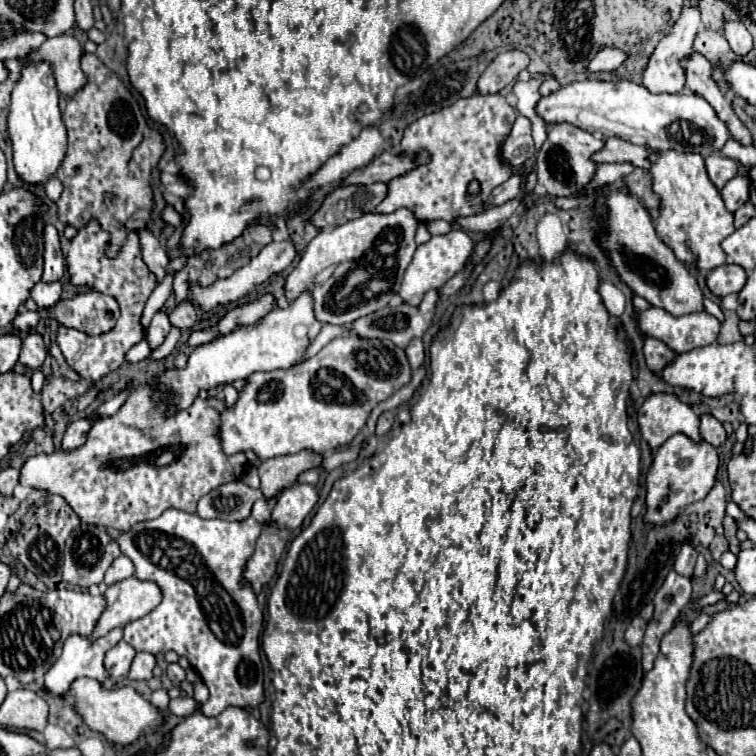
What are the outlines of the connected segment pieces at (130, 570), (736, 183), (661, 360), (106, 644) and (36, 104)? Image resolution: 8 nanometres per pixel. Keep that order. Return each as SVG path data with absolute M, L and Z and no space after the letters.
M118 556L112 564L110 564L110 568L106 570L106 578L104 578L104 584L114 584L114 582L120 582L120 580L124 580L124 578L130 578L130 576L134 576L134 564L132 564L132 560L128 558L128 556Z
M736 174L720 190L720 196L722 196L728 212L736 212L744 202L748 202L748 186L750 186L750 180L746 176L742 176L742 174Z
M644 338L644 360L652 372L660 372L660 368L672 362L672 356L674 352L662 340Z
M120 628L94 642L84 636L70 636L64 644L62 656L46 672L46 690L52 694L64 694L68 690L68 684L82 676L104 682L108 678L108 674L104 672L104 652L112 648L120 638Z
M32 52L20 58L22 70L20 78L12 90L8 128L14 148L14 166L18 176L28 184L46 184L50 176L56 174L58 166L66 156L66 126L58 108L58 88L52 74L50 62L34 62Z

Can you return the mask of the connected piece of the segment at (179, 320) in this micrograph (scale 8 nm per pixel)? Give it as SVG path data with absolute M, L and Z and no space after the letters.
M182 300L170 314L170 322L172 326L180 328L180 330L188 330L194 326L196 322L196 310L194 310L194 304L190 300Z

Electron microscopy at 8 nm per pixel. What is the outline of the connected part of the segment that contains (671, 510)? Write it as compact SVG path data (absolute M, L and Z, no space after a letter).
M686 434L670 436L654 450L652 464L646 474L646 514L644 524L664 526L672 522L688 504L702 500L716 482L718 454L716 448L704 440L694 442Z

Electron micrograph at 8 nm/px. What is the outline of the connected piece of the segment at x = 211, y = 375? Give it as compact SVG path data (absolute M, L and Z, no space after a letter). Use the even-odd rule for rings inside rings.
M304 292L286 310L278 308L268 316L260 318L256 324L242 326L228 336L194 348L184 368L164 370L150 382L154 386L152 400L156 404L166 402L166 416L174 416L176 412L188 408L200 390L212 390L234 380L244 380L252 372L290 368L302 358L304 350L314 342L320 328L322 324L314 318L312 312L312 298L308 296L308 292ZM158 386L166 386L166 390L158 390ZM168 398L172 402L168 402Z

